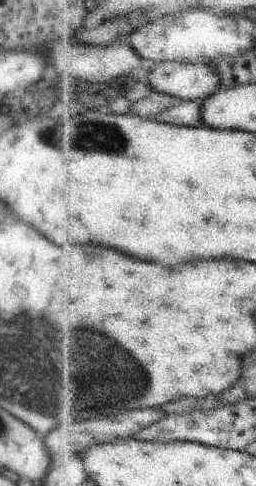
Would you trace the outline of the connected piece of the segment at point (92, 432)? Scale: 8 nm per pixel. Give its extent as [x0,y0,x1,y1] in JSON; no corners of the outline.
[41,408,167,458]

